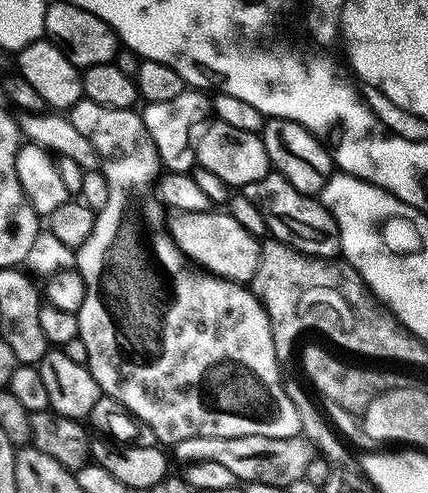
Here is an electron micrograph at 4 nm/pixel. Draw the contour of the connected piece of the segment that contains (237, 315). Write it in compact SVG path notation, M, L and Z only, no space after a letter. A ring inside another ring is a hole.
M83 98L76 106L68 109L67 119L73 123L75 130L79 130L79 134L83 134L83 138L87 138L91 142L91 146L97 152L97 159L100 161L100 171L104 172L107 178L107 206L96 209L91 234L87 238L87 242L83 242L83 246L76 249L75 252L75 268L81 273L85 283L83 306L75 314L77 330L83 346L87 346L87 358L89 359L87 367L95 378L95 382L100 386L102 393L123 402L123 406L127 406L131 415L137 417L148 431L149 428L153 431L154 438L152 437L152 439L165 446L172 446L195 438L243 438L244 436L291 438L302 435L301 412L297 409L296 402L289 397L284 382L281 381L282 365L275 354L271 326L260 299L254 296L244 284L236 284L234 280L225 280L222 276L214 276L211 272L198 270L191 266L185 253L180 251L176 243L168 240L168 244L161 237L165 232L163 225L153 224L150 226L149 232L145 229L141 216L149 216L153 212L153 200L149 195L152 192L154 195L155 185L163 172L163 165L155 150L155 142L151 140L151 134L145 123L141 121L140 115L133 110L104 108Z

